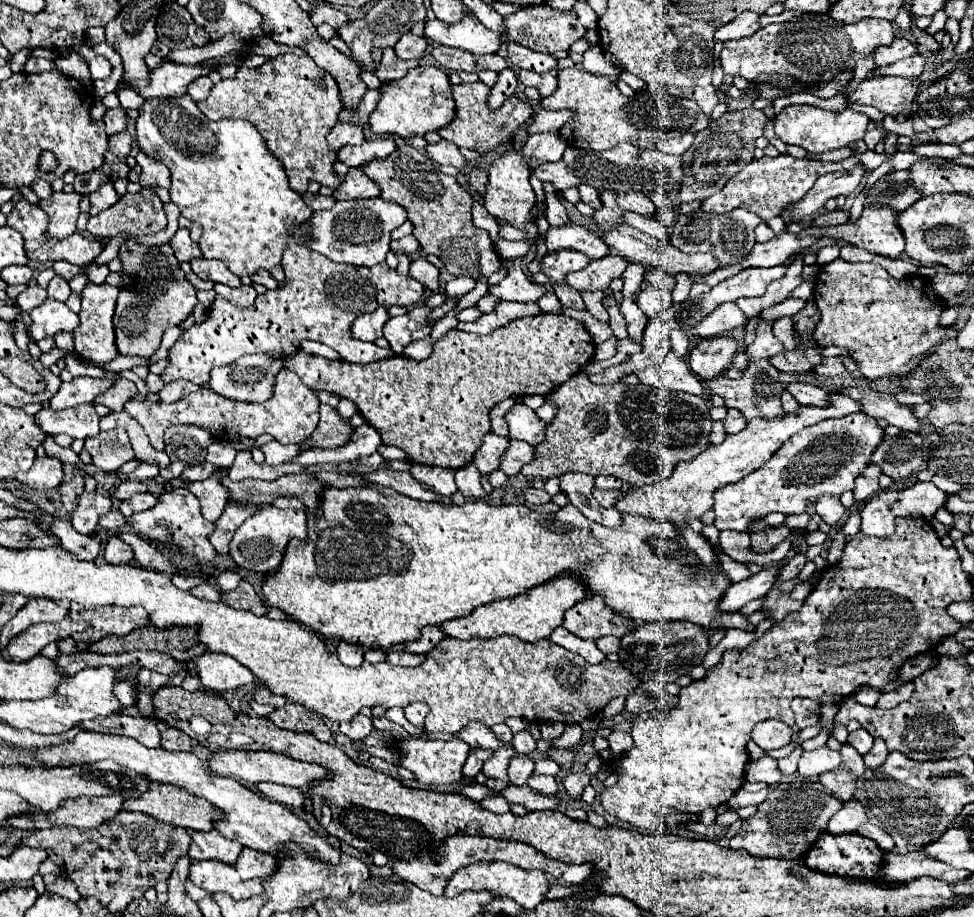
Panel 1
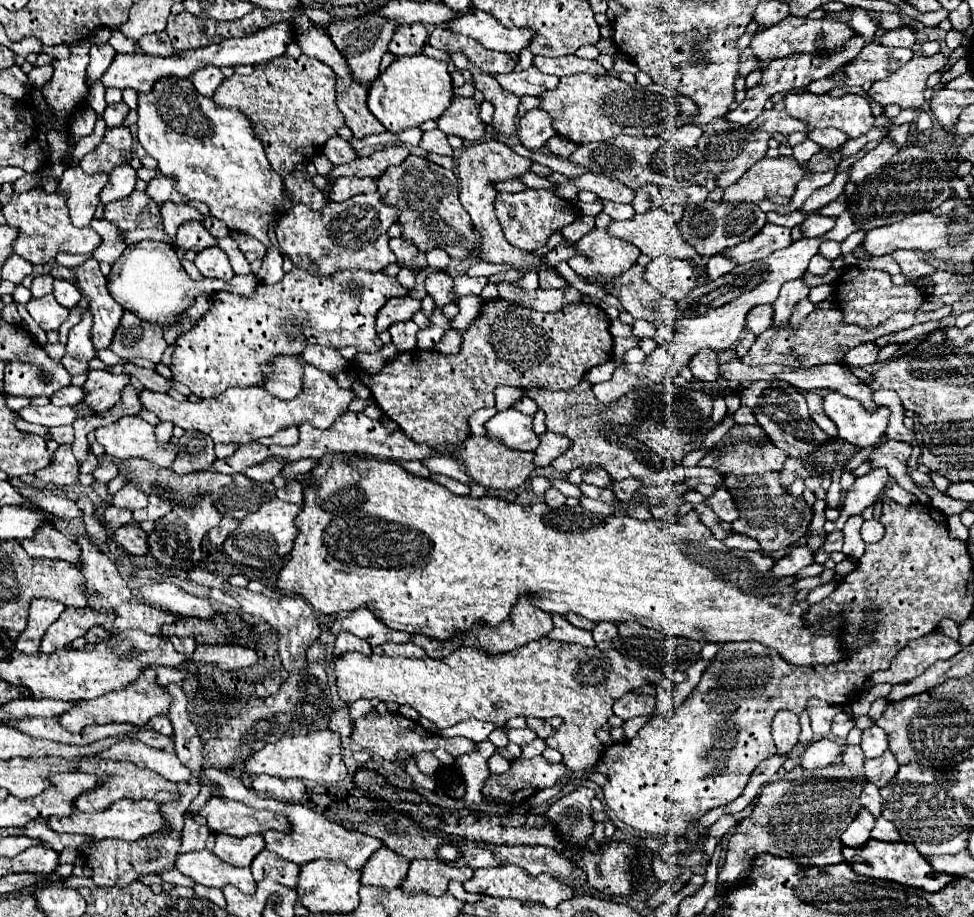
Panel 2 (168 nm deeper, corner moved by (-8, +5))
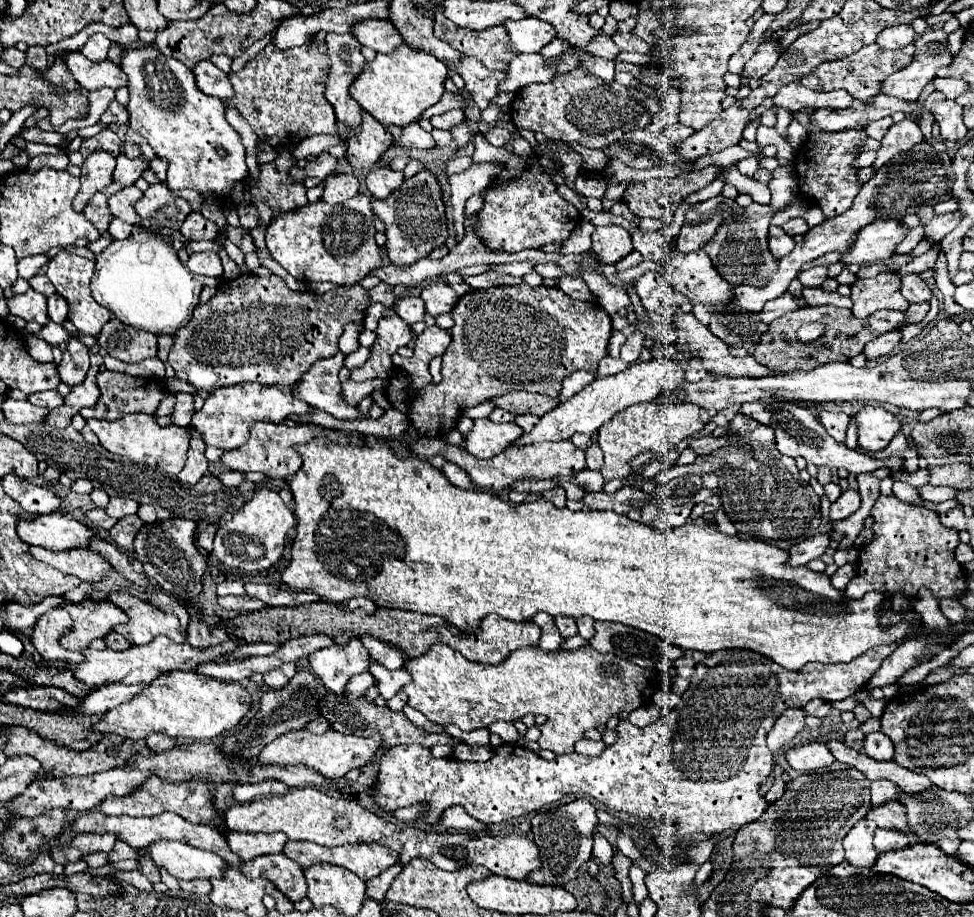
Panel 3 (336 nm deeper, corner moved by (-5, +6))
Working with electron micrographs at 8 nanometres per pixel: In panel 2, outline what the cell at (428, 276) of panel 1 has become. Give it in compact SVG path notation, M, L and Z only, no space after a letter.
M431 272L425 280L425 288L429 292L429 296L435 298L437 306L445 306L449 302L455 300L455 292L453 292L453 280L447 272Z

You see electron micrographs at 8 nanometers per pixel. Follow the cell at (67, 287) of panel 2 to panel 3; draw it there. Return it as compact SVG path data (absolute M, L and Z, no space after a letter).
M56 293L48 297L48 317L50 317L50 321L62 323L66 319L66 309L68 309L68 305L62 297L58 297Z

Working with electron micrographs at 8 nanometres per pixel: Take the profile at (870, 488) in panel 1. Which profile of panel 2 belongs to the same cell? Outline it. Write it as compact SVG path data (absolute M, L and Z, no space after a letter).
M873 468L869 474L859 476L855 480L855 484L845 492L843 510L835 522L837 530L843 530L843 524L847 522L849 516L861 514L867 506L871 506L877 500L877 496L881 494L881 490L887 484L887 478L889 478L889 474L885 468Z

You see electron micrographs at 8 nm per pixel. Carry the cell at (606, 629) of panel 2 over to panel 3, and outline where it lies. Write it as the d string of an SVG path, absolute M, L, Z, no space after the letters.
M576 617L578 635L584 639L590 639L594 635L594 619L592 617Z

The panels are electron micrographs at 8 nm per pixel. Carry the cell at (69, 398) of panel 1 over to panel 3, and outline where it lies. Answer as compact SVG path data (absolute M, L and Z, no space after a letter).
M42 391L42 393L34 393L34 395L28 395L28 401L32 405L38 405L38 407L46 407L46 409L56 409L58 405L62 405L62 397L58 395L58 391Z

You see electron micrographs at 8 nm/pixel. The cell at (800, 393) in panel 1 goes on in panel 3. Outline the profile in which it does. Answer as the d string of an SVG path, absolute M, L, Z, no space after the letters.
M864 405L854 419L858 423L858 443L870 451L886 449L892 437L902 431L902 421L884 407Z

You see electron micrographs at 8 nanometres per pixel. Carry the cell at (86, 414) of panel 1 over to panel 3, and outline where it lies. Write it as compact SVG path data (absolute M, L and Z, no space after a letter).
M8 397L2 403L2 413L4 413L4 419L10 423L42 423L48 409L30 405L28 401L16 401Z

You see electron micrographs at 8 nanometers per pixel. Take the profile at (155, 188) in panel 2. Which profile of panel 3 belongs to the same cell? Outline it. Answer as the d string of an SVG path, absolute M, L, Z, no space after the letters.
M164 183L150 185L144 197L134 203L134 209L142 219L140 227L154 229L160 237L170 237L180 229L186 215L192 213L188 201L174 197Z

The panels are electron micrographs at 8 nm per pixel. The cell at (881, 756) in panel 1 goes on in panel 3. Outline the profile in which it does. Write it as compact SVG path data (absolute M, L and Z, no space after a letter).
M886 779L872 781L872 803L874 805L884 805L892 801L898 793L900 793L900 787L892 781L886 781Z

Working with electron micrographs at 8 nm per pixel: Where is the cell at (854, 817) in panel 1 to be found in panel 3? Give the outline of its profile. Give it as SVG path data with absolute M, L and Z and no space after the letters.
M870 819L858 821L850 829L850 833L844 837L844 849L846 849L846 861L854 867L874 867L878 855L874 853L872 837L874 837L876 825Z

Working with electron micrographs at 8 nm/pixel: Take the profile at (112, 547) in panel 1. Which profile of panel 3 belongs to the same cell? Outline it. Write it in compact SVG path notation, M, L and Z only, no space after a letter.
M128 515L124 519L120 519L112 529L110 529L110 535L112 539L116 541L118 547L126 549L126 551L132 551L132 543L134 543L134 537L138 533L138 529L142 527L144 523L140 521L140 517L136 515Z

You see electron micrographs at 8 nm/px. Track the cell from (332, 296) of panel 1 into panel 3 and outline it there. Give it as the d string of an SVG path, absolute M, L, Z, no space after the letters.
M252 273L240 275L232 281L218 285L216 295L194 309L192 319L174 333L174 343L168 353L168 363L174 367L176 377L194 385L196 389L216 391L218 387L236 385L244 381L256 381L262 385L290 387L296 385L302 375L324 357L338 353L338 339L348 321L362 323L368 307L368 293L360 285L336 287L324 295L314 293L294 293L286 283L276 277L256 277Z

